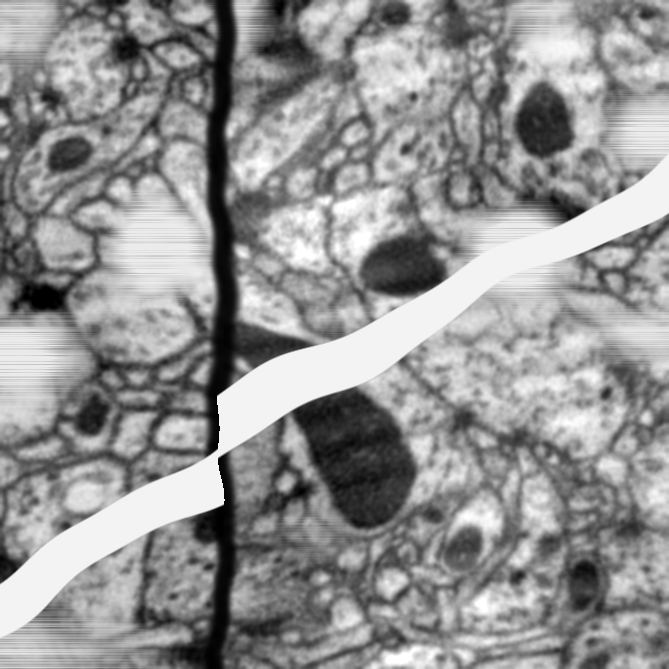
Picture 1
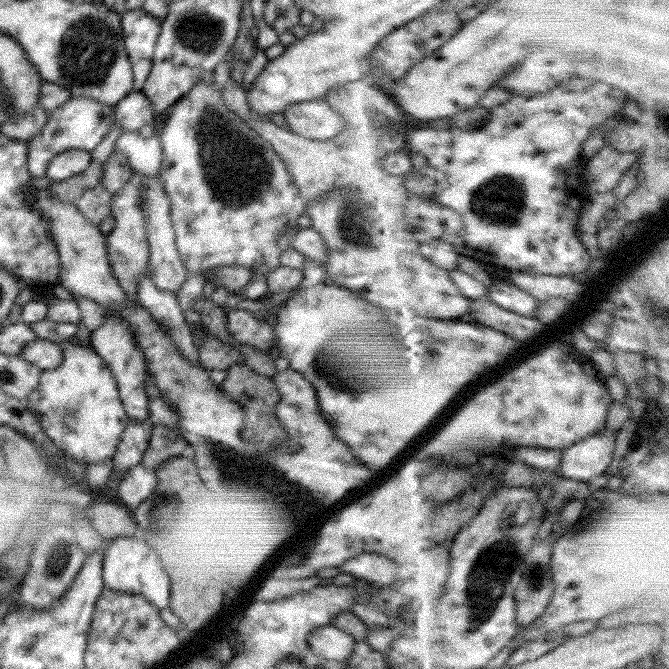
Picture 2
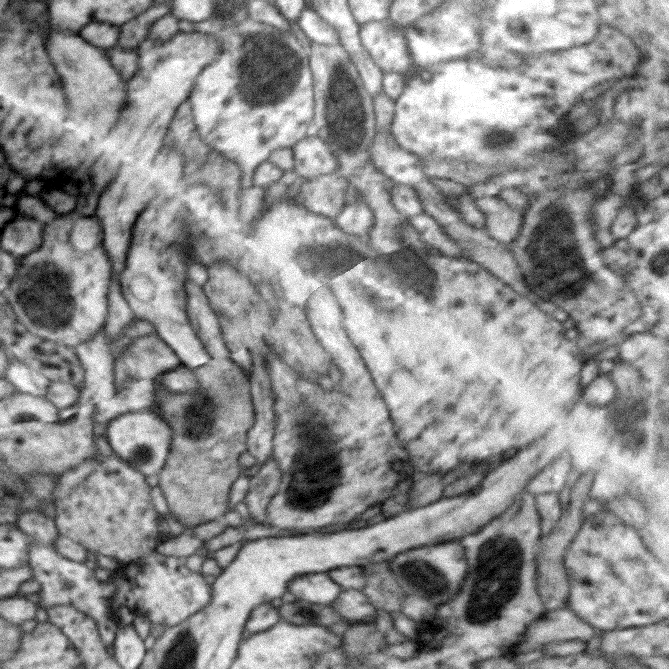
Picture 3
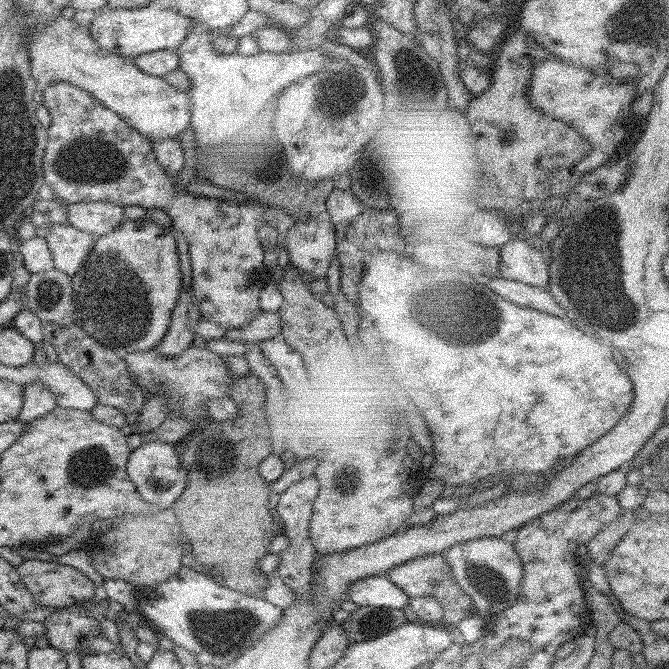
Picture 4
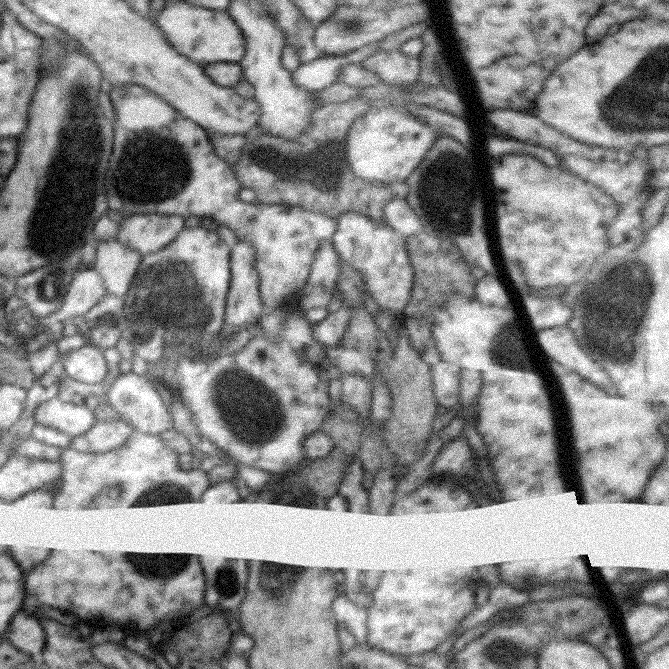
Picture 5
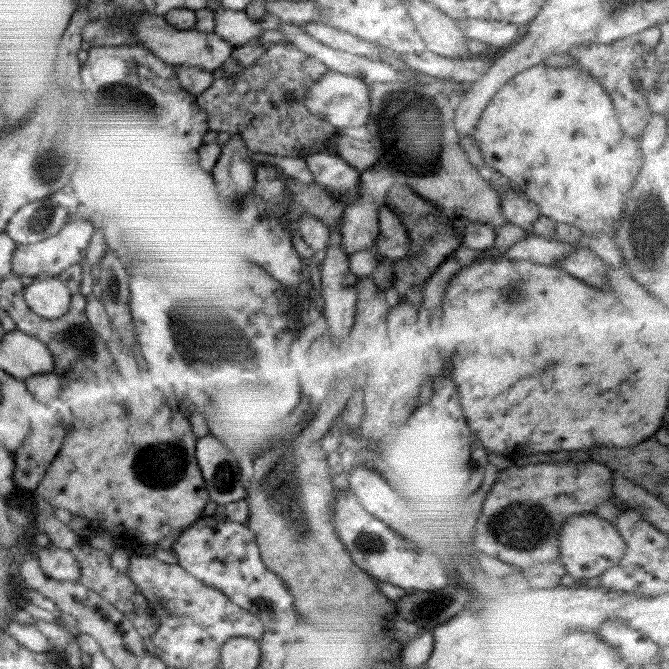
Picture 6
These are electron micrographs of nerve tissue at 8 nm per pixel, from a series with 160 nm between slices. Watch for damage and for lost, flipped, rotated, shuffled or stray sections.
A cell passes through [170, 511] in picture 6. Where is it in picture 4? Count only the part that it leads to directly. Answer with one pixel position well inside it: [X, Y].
[67, 470]

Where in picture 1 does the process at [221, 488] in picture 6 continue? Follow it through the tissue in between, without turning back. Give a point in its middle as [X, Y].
[182, 433]

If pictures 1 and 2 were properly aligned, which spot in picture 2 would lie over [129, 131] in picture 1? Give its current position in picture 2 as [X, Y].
[35, 262]

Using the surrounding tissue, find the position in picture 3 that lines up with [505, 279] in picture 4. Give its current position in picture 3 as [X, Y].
[456, 239]

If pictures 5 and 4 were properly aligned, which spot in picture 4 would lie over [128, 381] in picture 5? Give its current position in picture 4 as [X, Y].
[42, 357]

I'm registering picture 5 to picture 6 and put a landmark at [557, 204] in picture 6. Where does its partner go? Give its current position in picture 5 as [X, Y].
[526, 279]

